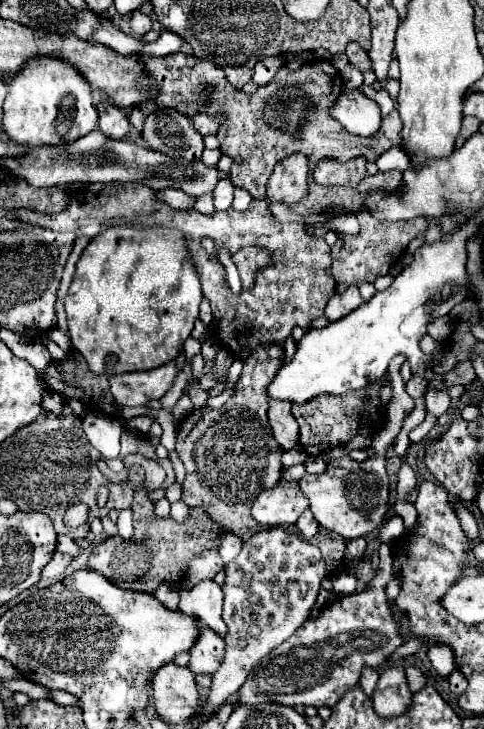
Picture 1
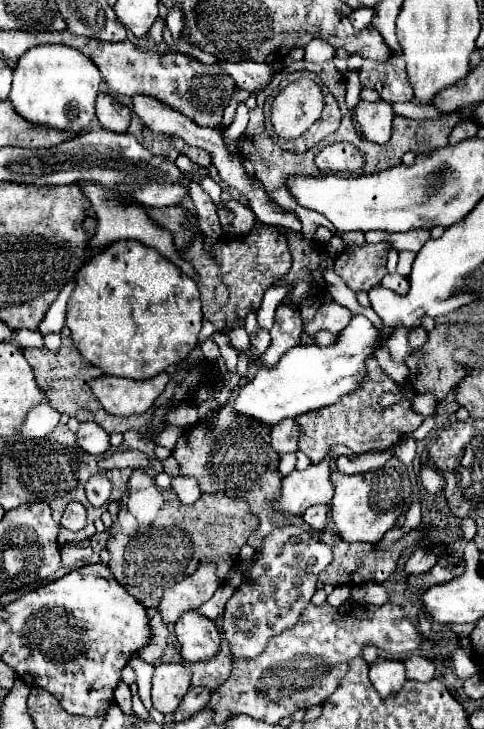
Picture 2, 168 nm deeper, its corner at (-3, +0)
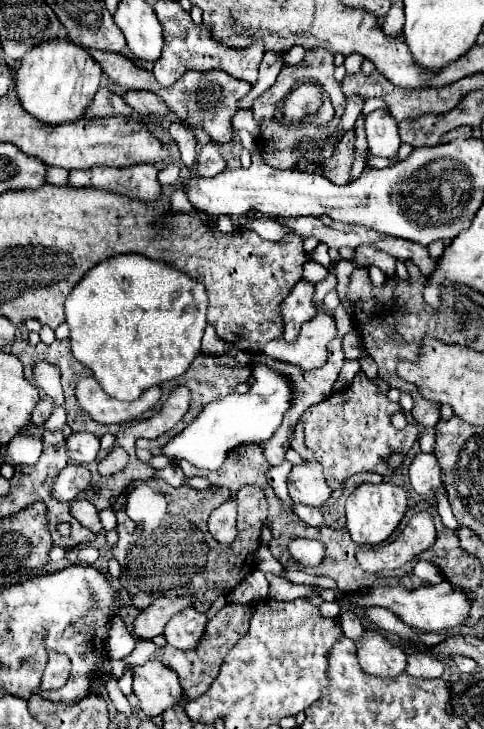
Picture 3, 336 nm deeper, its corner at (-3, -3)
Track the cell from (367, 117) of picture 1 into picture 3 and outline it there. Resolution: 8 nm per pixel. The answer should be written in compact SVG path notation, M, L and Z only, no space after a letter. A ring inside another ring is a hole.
M375 110L367 114L365 130L367 130L369 152L373 156L383 156L383 158L397 156L401 140L397 132L397 122L387 110Z

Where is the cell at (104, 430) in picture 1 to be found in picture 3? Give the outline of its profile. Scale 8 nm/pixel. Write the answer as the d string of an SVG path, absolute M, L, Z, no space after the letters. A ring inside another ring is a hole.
M89 432L71 434L67 438L67 456L75 464L89 464L97 458L99 452L99 438L91 436Z

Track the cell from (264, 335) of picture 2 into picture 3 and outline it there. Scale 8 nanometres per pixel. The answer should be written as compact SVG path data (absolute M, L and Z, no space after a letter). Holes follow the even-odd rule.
M317 312L315 318L303 324L297 342L287 344L285 340L271 340L265 344L263 354L303 370L315 370L327 362L327 344L335 338L335 332L335 318L327 312Z

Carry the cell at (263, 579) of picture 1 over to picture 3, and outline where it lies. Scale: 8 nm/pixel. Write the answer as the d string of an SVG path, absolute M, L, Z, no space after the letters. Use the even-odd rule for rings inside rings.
M295 538L289 542L289 554L295 562L299 562L301 568L305 566L319 566L325 558L325 548L319 544L319 540L311 538Z

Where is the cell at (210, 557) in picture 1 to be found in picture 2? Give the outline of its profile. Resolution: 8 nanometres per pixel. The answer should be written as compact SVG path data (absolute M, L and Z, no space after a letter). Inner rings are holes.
M199 565L199 571L175 583L163 593L159 601L159 613L163 623L173 625L181 617L181 613L199 609L205 601L213 597L217 589L219 579L215 577L215 565Z

